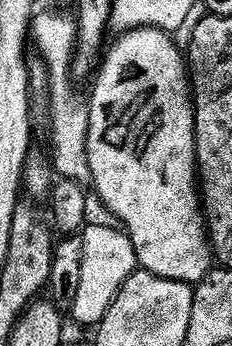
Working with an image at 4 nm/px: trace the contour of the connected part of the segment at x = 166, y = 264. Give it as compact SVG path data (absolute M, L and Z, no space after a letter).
M132 28L128 31L121 31L119 35L116 36L117 40L113 42L112 45L109 43L107 45L106 51L103 53L102 59L99 61L98 67L95 69L94 78L96 81L92 84L92 97L89 98L88 102L86 101L86 109L89 114L89 130L88 137L86 138L86 150L88 151L88 169L87 175L92 175L92 184L96 187L96 192L100 195L100 200L121 220L123 227L126 229L126 233L129 239L132 240L133 249L136 251L136 259L138 261L139 267L145 272L153 272L156 276L165 276L171 280L182 280L185 282L199 282L206 273L210 270L210 245L208 243L208 233L206 231L206 225L202 215L202 201L198 195L198 173L196 166L196 156L195 156L195 114L193 112L193 95L190 91L189 83L189 73L186 67L185 57L182 55L181 49L176 47L176 44L173 40L173 37L169 35L167 31L164 31L160 28Z

